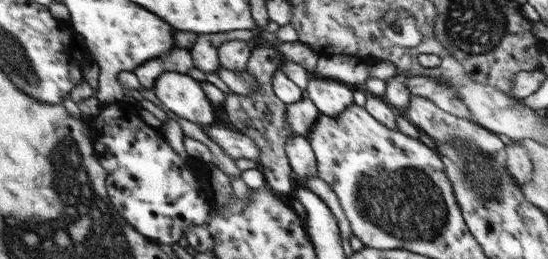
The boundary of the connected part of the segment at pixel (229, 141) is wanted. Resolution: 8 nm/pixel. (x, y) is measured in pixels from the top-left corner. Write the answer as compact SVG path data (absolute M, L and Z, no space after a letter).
M217 123L209 125L208 128L205 126L204 131L211 140L219 143L236 160L245 158L257 161L259 159L259 147L257 147L257 143L234 127Z

